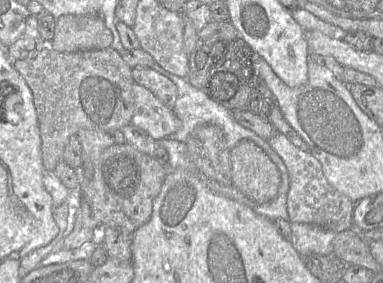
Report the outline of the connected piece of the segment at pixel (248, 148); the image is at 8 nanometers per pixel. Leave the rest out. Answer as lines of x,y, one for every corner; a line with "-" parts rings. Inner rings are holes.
241,140
230,150
232,185
248,199
264,204
274,200
278,194
281,175
267,154
251,140

